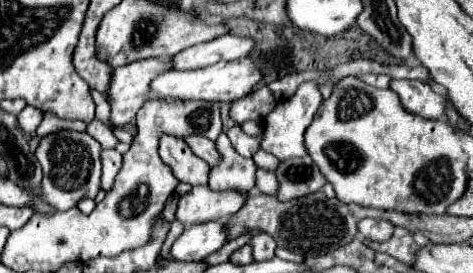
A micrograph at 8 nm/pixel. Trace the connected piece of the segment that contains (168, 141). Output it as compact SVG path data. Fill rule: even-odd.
M162 134L158 146L160 146L158 154L172 168L174 176L180 182L186 182L192 186L208 184L210 166L206 162L202 162L202 158L198 158L182 138Z

